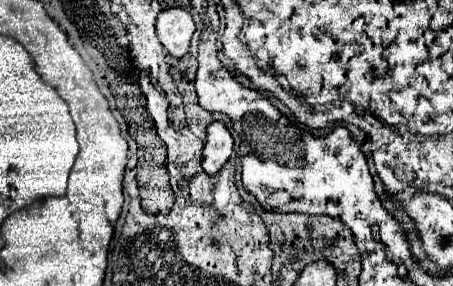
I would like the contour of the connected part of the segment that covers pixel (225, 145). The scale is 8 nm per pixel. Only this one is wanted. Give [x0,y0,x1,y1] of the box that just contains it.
[203,121,233,175]

